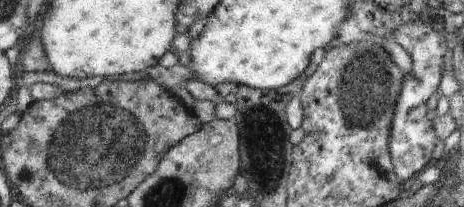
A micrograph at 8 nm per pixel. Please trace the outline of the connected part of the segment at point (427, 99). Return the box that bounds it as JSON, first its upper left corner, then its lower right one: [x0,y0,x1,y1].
[388,17,448,183]

